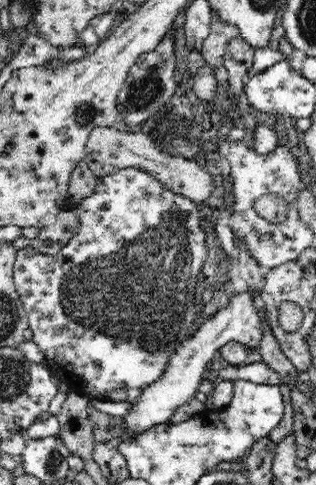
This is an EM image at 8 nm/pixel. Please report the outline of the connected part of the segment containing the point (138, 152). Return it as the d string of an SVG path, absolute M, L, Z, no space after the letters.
M99 127L90 133L85 147L84 160L97 178L125 168L137 168L149 173L173 193L202 204L211 197L211 193L215 189L213 170L207 171L193 160L170 156L159 151L153 137L146 131L143 133L127 133L114 128Z

